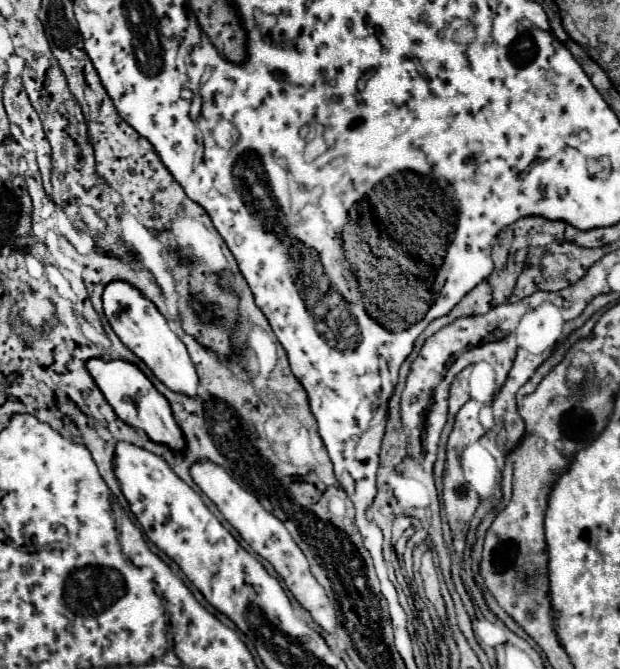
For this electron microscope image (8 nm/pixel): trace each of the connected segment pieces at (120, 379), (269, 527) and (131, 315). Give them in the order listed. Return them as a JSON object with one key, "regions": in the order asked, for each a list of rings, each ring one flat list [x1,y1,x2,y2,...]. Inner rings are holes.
{"regions":[[[90,359,86,367,90,369,90,375,94,377,96,385,104,393,106,401,112,405,114,413,126,425,144,431,150,437,150,441,166,445,174,453,184,453,186,437,184,437,182,429,178,427,178,423,174,421,174,415,172,415,172,409,170,409,166,397,156,391,156,387,150,383,150,379,136,365,126,363,126,361,106,363,102,359]],[[200,461,200,463,192,465,190,473,192,473,192,479,196,481,196,485,216,503,216,507,220,509,224,519,240,533,240,537,250,545,250,549,254,553,258,553,260,557,264,557,276,569,276,573,284,579,290,593,298,599,298,603,304,609,308,609,312,619,326,633,332,633,336,629,336,609,332,607,332,603,330,603,326,591,322,589,322,585,310,573,310,567,308,567,308,561,306,561,304,553,298,549,298,545,294,543,294,539,290,537,290,533,282,525,282,521,278,521,272,513,268,513,258,503,258,499,252,493,244,491,220,465,214,465,210,461]],[[112,281,104,291,104,313,108,323,112,325,114,333,120,337,120,341,140,359,146,363,146,367,156,375,158,381,162,381,168,389,182,393,186,397,196,397,198,393,198,375,196,369,188,357,188,351,184,343,176,337,176,333,170,331,166,319,158,313,154,303,144,299,138,289,132,285,126,285,126,281]]]}

